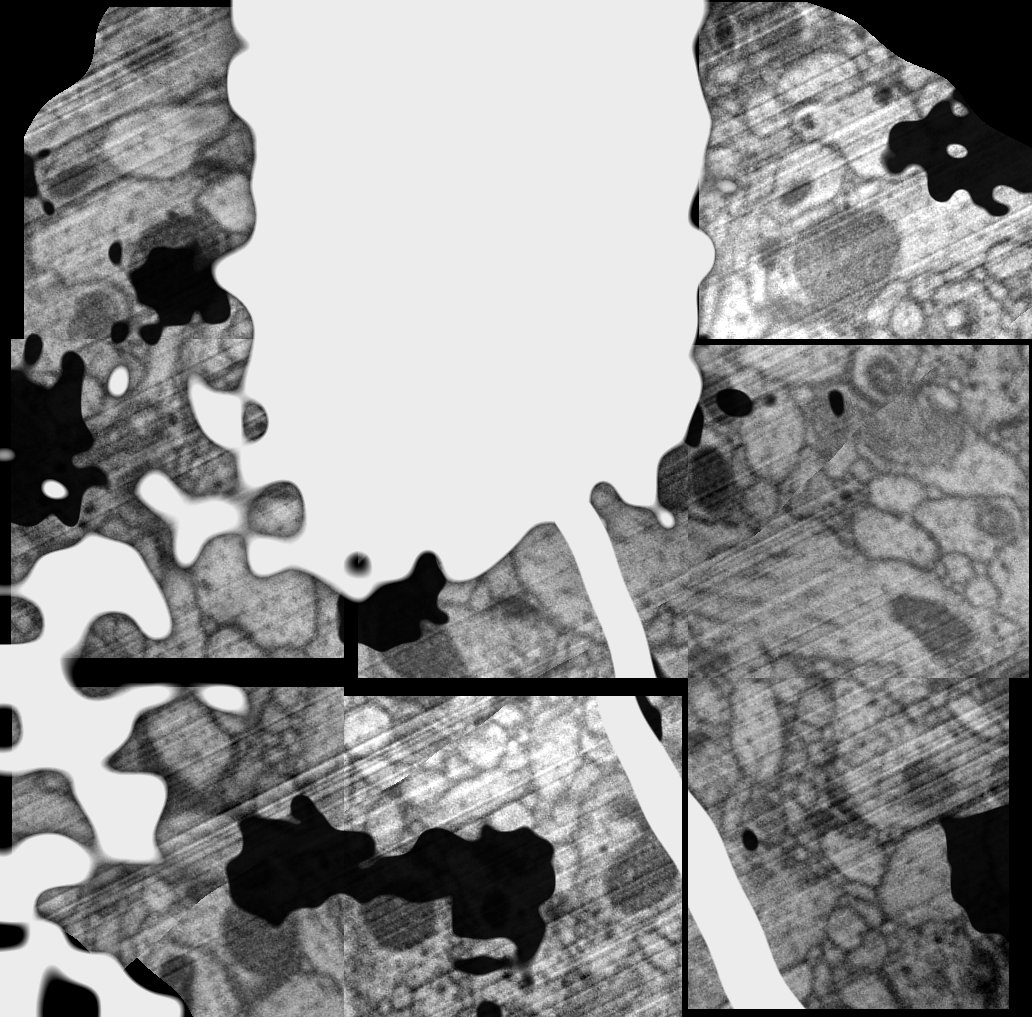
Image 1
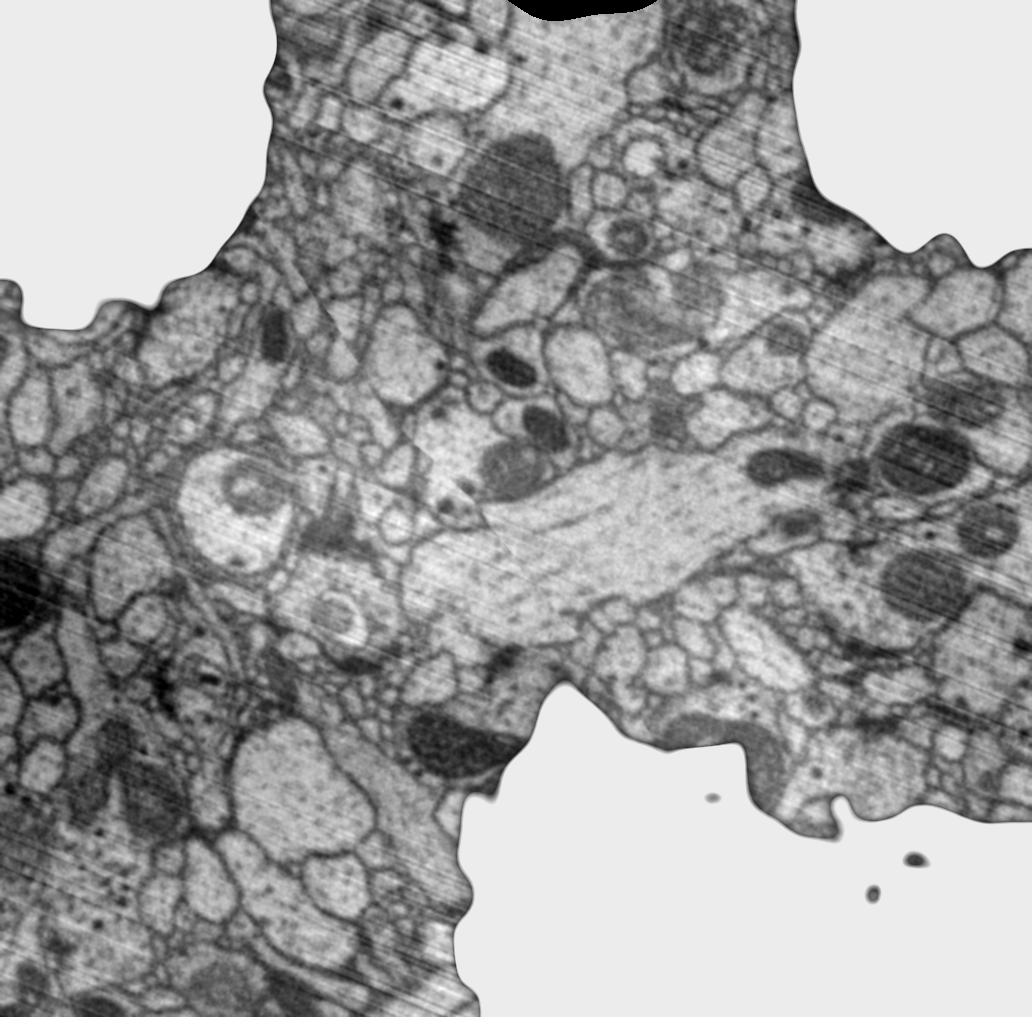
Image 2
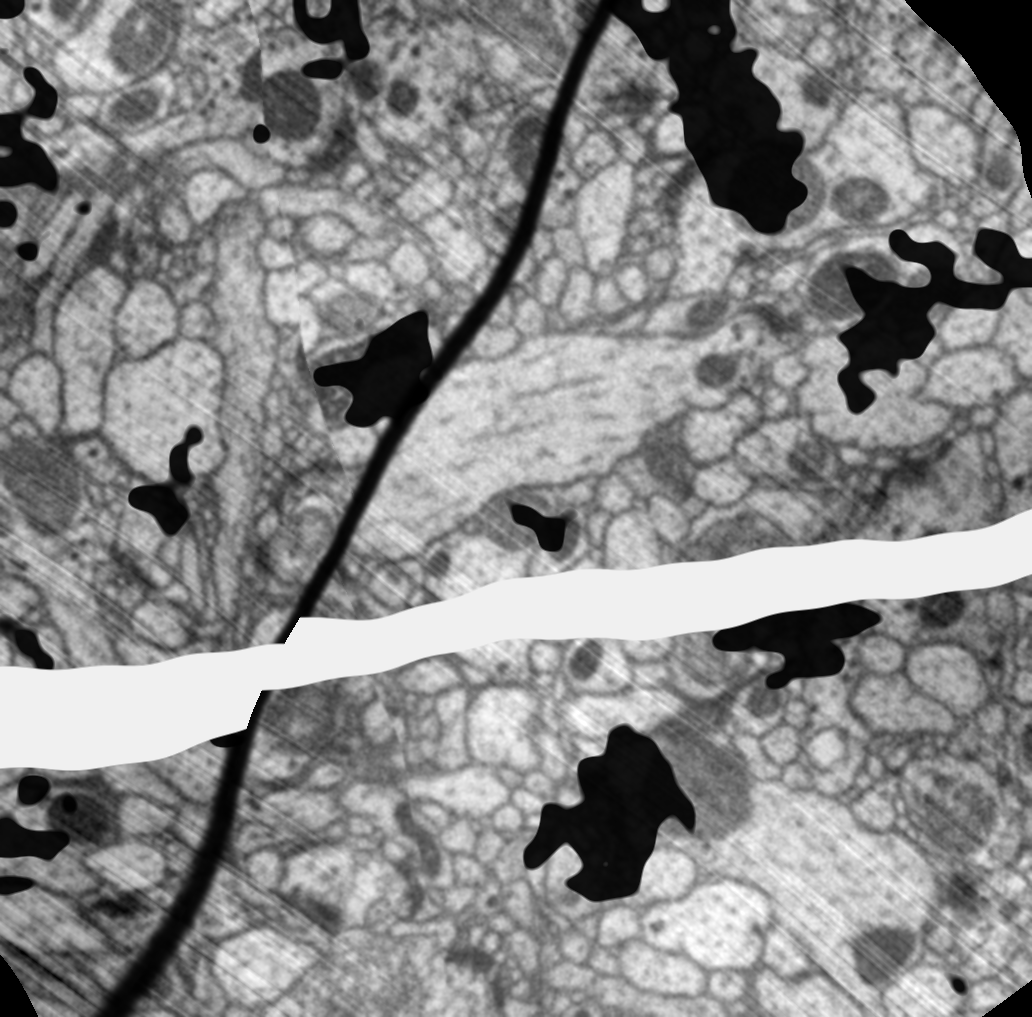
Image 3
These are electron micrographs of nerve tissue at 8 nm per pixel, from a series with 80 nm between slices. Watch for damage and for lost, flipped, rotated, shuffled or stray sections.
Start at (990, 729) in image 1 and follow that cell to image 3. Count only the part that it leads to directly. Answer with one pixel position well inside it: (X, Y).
(782, 279)

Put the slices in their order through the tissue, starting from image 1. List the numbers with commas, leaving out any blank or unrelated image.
1, 2, 3

